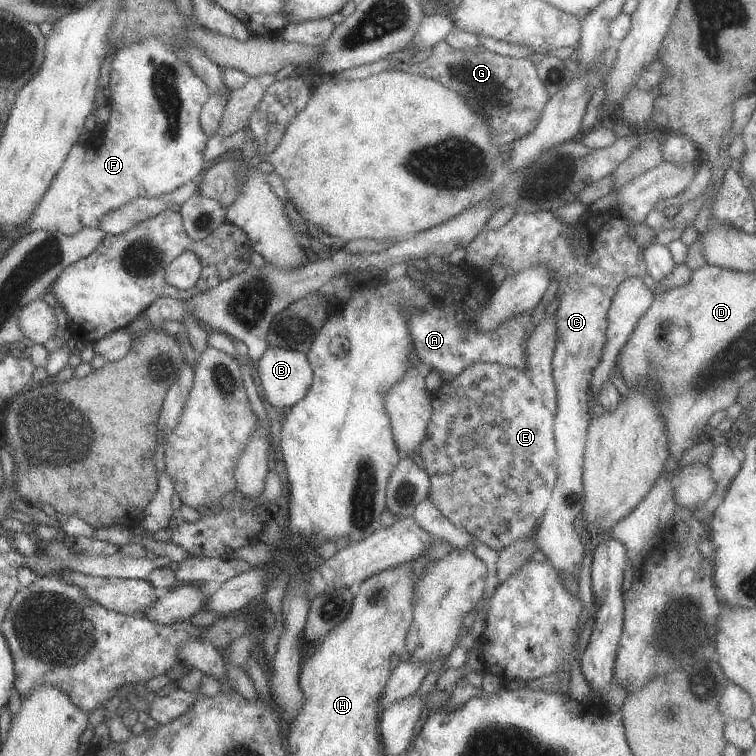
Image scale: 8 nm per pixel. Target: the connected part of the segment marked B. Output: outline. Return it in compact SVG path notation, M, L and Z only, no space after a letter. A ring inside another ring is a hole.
M268 346L259 356L255 365L255 376L259 392L269 406L273 408L290 408L307 393L312 382L312 371L306 356L293 349Z

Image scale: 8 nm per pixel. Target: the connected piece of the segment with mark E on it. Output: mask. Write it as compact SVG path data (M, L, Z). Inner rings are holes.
M477 362L466 367L457 374L452 383L440 392L432 394L431 413L428 424L426 425L426 436L419 444L417 454L421 457L424 472L428 475L429 487L428 502L445 518L453 527L467 532L478 542L487 545L490 549L498 552L511 542L523 539L533 532L537 522L540 522L541 512L546 509L541 508L541 500L547 500L549 503L552 487L554 486L556 476L557 454L554 448L554 438L552 434L552 416L549 416L541 404L537 390L530 382L530 378L525 371L515 371L510 367L503 367L494 363Z

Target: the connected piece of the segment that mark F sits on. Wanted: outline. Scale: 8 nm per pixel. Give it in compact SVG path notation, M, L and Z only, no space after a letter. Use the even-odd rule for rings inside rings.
M156 37L141 38L116 50L111 58L106 86L111 95L107 99L109 118L101 146L97 150L85 150L76 143L69 150L50 186L22 223L23 233L44 229L70 235L83 227L97 228L98 219L103 214L129 200L136 197L159 197L163 200L166 194L201 176L206 166L203 152L207 136L200 130L198 115L210 95L205 84L172 51Z

